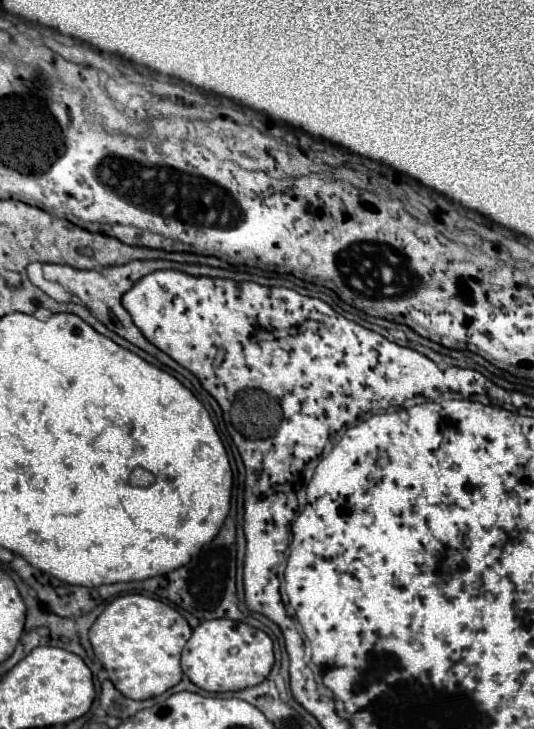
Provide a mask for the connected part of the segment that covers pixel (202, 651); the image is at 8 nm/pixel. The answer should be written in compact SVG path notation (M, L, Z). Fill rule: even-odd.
M212 619L200 623L182 651L182 671L194 685L210 693L228 693L258 685L274 665L272 639L246 623L232 619Z

